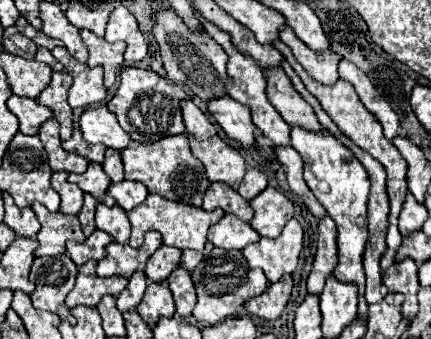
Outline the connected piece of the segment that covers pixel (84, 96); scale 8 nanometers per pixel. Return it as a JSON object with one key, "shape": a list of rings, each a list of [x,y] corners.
{"shape":[[[62,46],[52,50],[54,58],[64,64],[64,70],[72,76],[72,88],[68,92],[68,104],[72,108],[92,106],[106,98],[106,88],[102,84],[102,68],[90,68],[74,60]]]}

